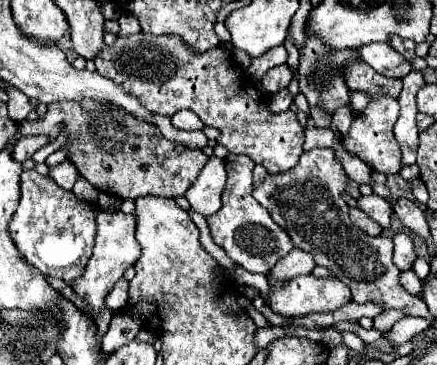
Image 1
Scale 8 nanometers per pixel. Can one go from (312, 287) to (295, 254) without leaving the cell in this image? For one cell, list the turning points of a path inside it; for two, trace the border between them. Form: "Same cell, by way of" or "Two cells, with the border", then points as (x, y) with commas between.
Two cells, with the border (271, 273), (274, 276), (274, 279), (282, 281), (292, 280), (295, 276), (312, 274)

